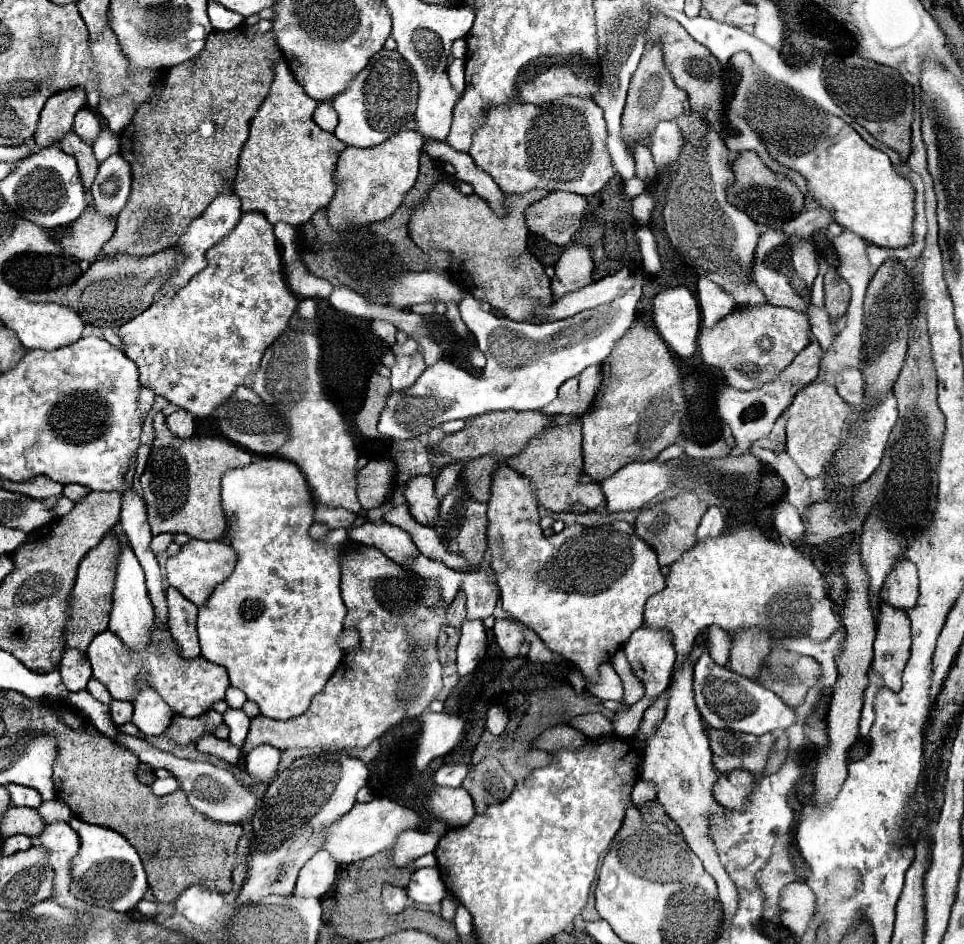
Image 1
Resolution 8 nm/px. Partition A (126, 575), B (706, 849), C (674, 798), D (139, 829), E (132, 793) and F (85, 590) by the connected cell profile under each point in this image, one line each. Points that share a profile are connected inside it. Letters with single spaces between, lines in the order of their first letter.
A
B C
D E
F

